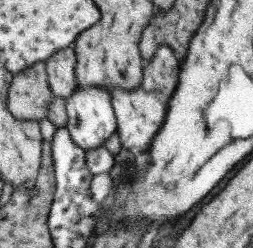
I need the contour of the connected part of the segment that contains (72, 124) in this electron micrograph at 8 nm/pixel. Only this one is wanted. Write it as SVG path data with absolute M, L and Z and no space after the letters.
M102 87L75 88L65 97L66 130L70 138L84 149L102 147L102 143L117 128L115 116L111 107L111 93Z

